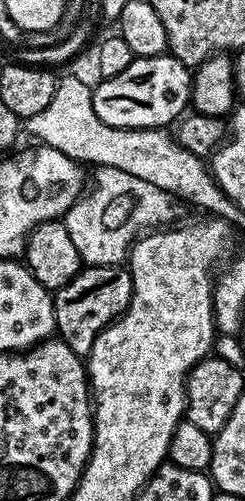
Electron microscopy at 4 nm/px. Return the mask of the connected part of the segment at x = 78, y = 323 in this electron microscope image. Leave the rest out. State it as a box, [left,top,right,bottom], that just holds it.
[53,264,133,357]

